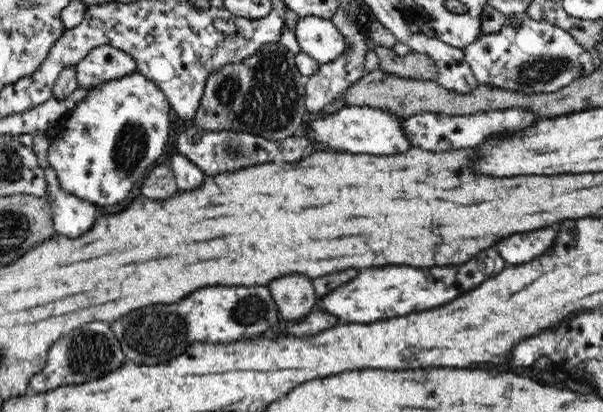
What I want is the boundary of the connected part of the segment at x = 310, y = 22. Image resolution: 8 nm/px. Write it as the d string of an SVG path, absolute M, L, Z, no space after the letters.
M318 16L300 17L296 22L294 34L301 51L320 64L328 64L340 58L348 48L346 39L330 19Z

